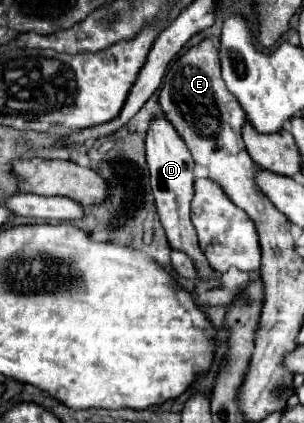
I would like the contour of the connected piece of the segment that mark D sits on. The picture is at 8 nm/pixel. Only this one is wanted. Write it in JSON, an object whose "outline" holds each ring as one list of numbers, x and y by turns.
{"outline":[[165,116,155,118,149,126,149,134,147,134,147,166,151,172,151,186,153,186,153,196,155,196,155,204,157,204,157,212,161,218,161,226,169,238,169,244,173,250,179,250,183,254,187,254,189,258,195,260,197,268,199,268,199,276,201,280,211,280,215,278,215,274,209,270,209,264,199,248,197,242,197,232,191,224,189,218,189,202,193,198,193,168,195,162,185,146,185,142,179,138,179,134,175,132,175,128,171,126,171,122,167,122]]}

